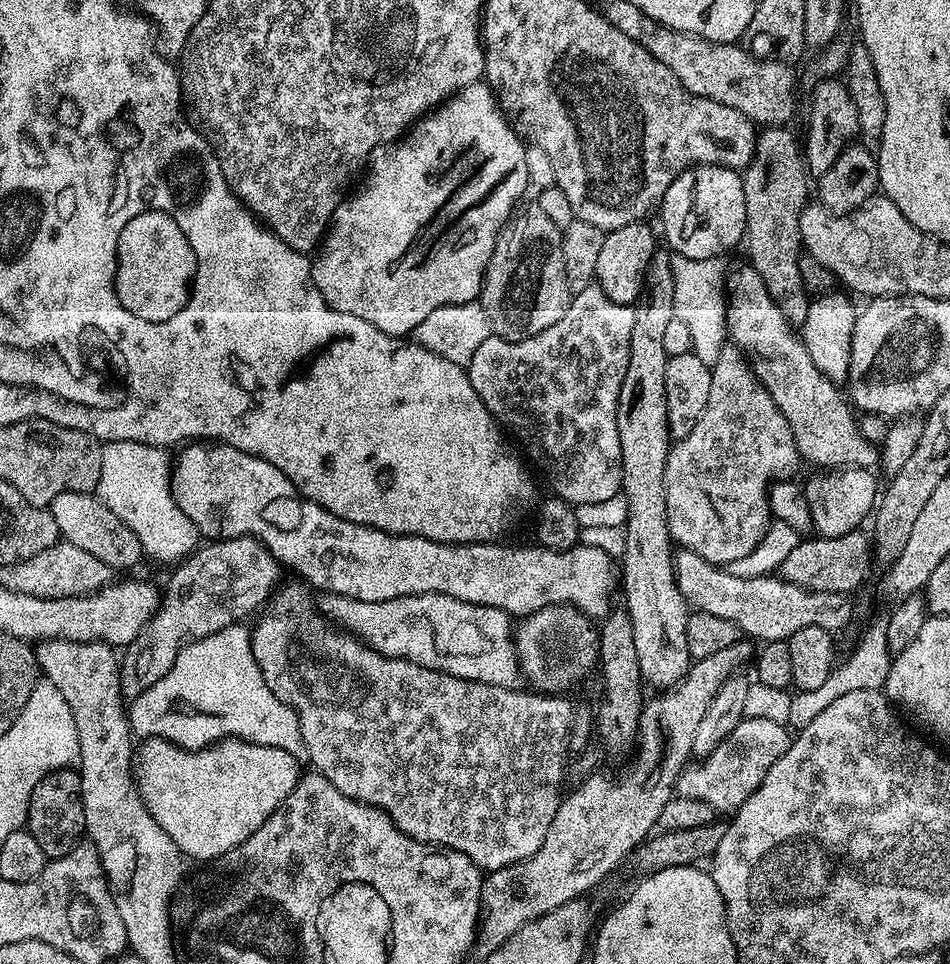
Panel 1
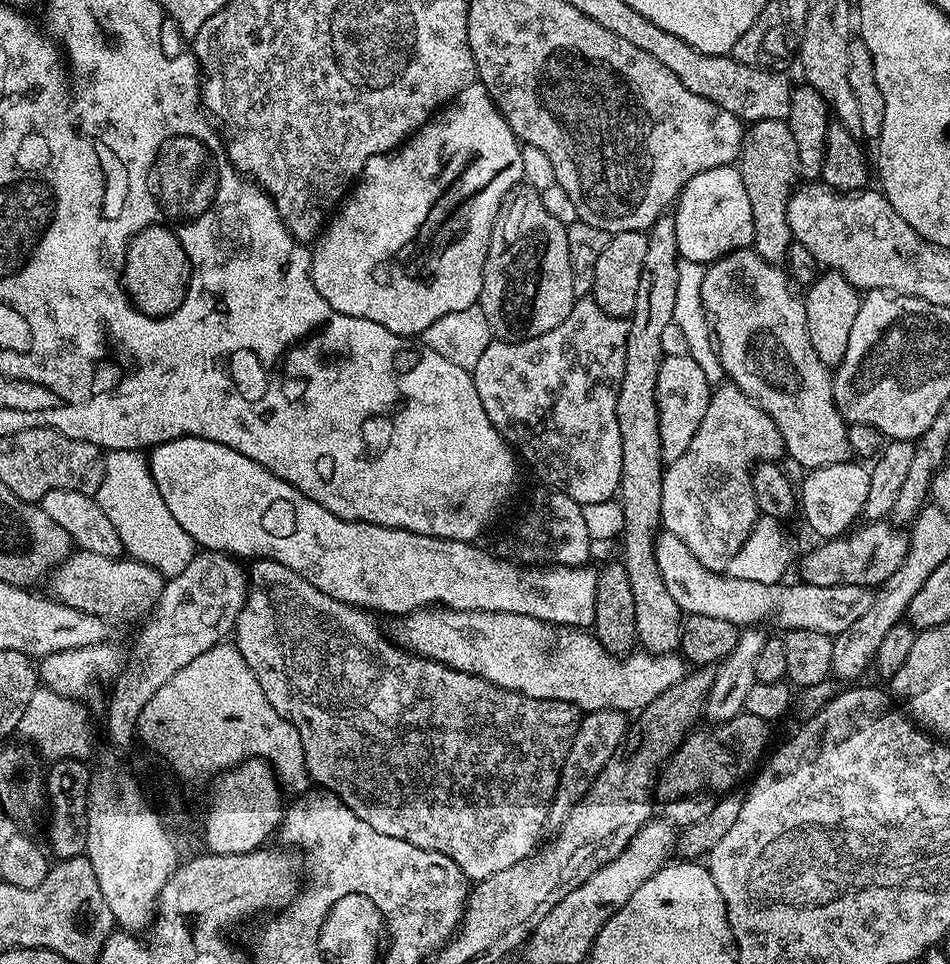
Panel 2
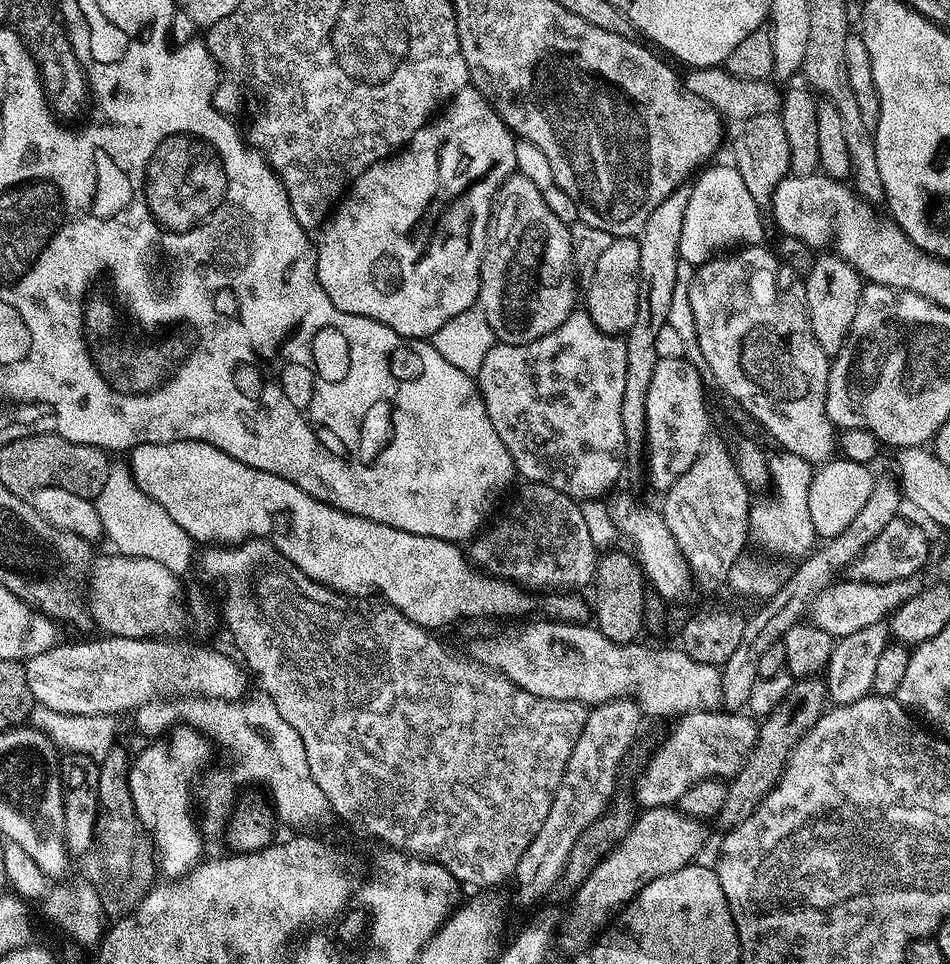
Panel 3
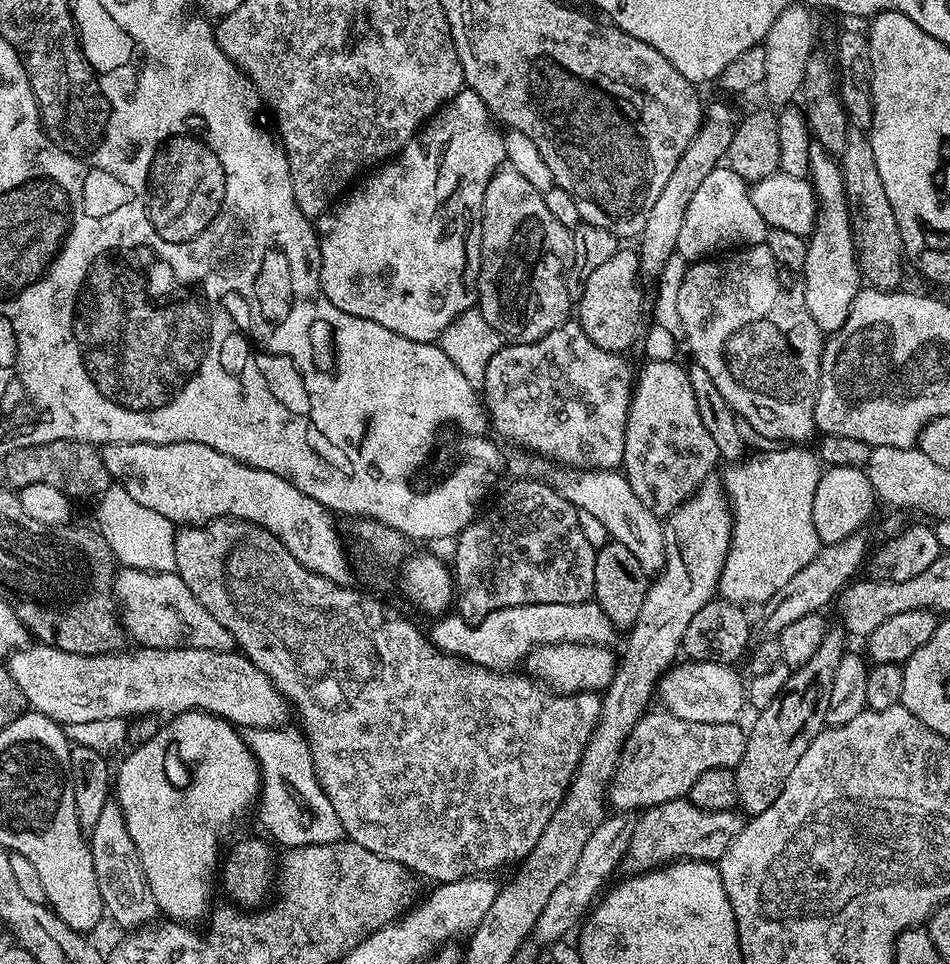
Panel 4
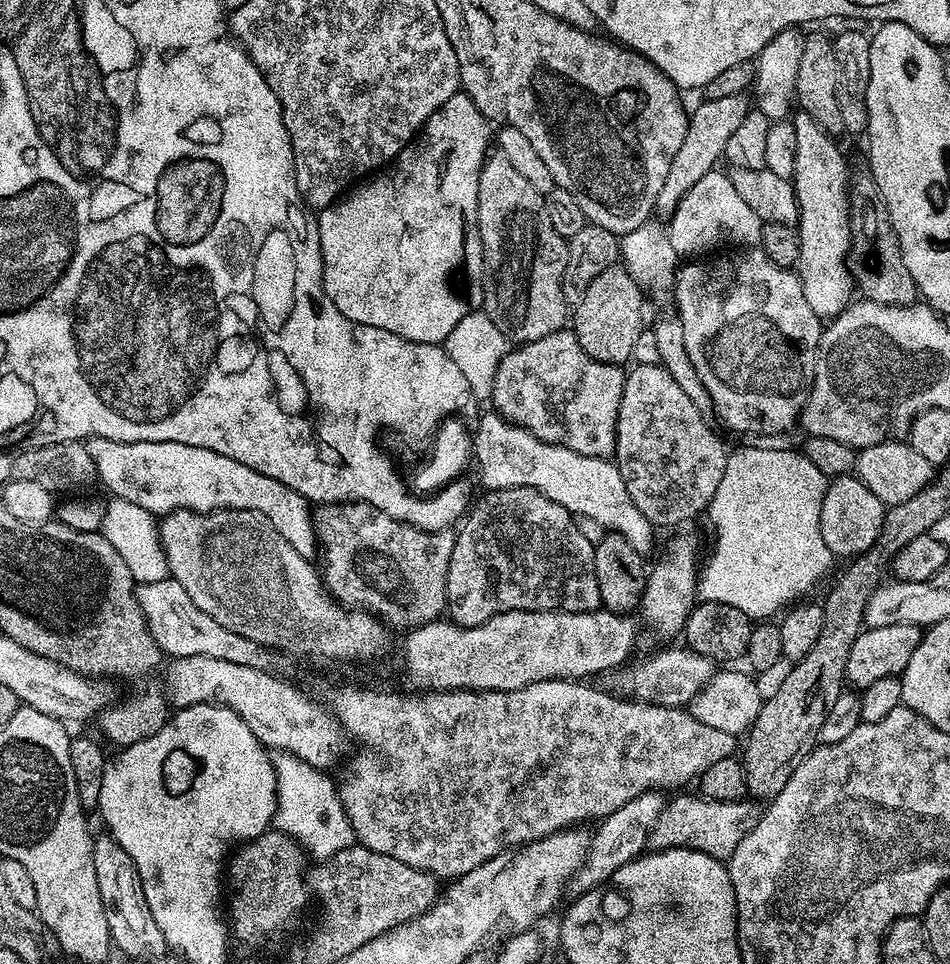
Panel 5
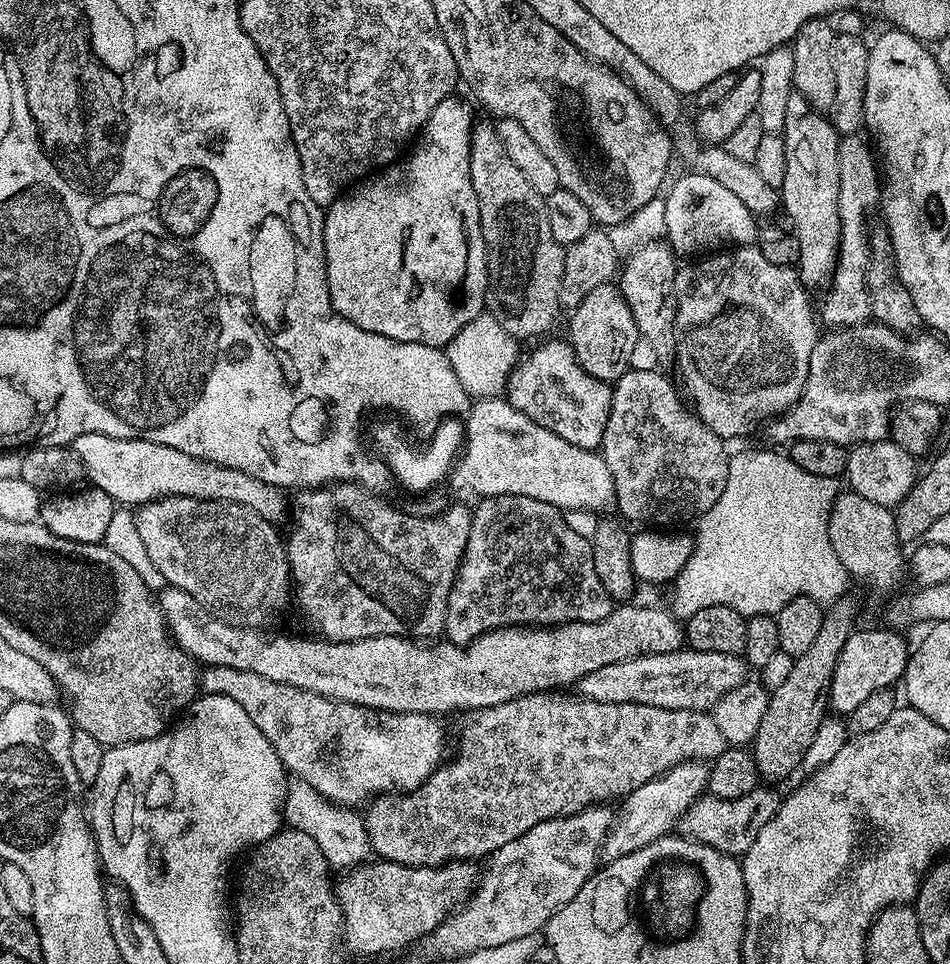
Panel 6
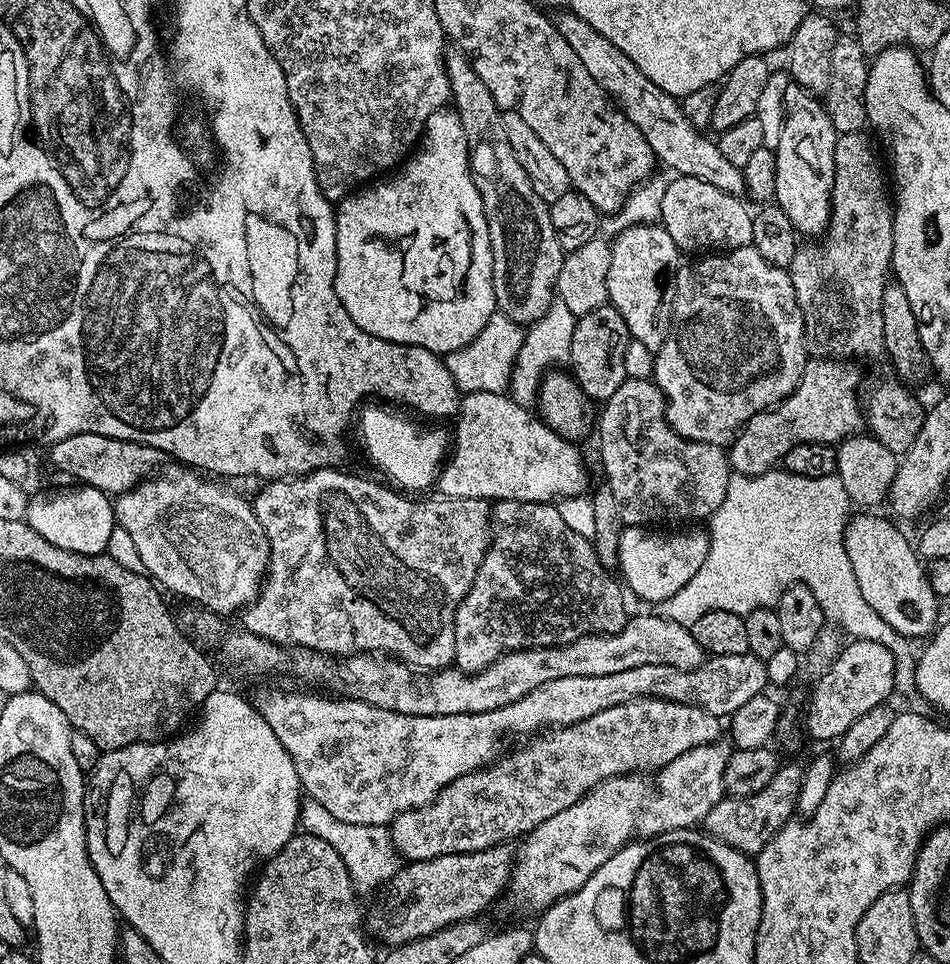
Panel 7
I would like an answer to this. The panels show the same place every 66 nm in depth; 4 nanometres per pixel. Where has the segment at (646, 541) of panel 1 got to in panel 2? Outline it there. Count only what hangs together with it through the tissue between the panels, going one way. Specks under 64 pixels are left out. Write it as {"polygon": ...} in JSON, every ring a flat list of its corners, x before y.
{"polygon":[[675,215,659,216,646,232,646,258,638,281,634,310,628,320,626,338,626,370,618,390,618,434,622,438,622,478,618,499,624,508,624,557,622,563,630,574,630,590,634,593,636,639,643,651,672,654,680,646,682,613,678,602,670,598,656,561,656,535,661,527,662,482,666,462,662,459,658,438,658,366,664,361,661,335,666,324,673,321,677,301,678,250]]}

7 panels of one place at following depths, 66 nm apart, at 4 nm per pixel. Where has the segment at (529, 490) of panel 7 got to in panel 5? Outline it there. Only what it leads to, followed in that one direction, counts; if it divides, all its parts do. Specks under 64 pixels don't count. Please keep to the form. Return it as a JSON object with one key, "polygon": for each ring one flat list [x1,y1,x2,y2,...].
{"polygon":[[488,410,488,413,480,420,480,425,474,428,474,468,480,471,480,480,485,485,485,489,493,488,533,488,546,498,566,506,566,510,573,516,585,516,594,518,609,532,622,534,634,550,641,554,648,554,652,548,652,532,654,526,642,514,634,502,626,494,626,482,622,482,622,474,616,469,615,463,611,459,602,456,583,456,566,446,558,446,530,434,530,430,519,428,516,424,511,424,509,420,504,419,499,412]]}

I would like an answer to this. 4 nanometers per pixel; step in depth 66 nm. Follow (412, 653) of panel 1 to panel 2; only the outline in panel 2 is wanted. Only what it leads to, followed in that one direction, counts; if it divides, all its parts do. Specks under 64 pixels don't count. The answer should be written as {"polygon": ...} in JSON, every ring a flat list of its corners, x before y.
{"polygon":[[419,608,395,621,395,643,401,648,425,656,439,664,462,670,471,676,482,678,499,688,522,694,526,698,570,702,581,713,597,712,603,708,635,713,670,686,680,683,686,675,686,664,676,654,653,654,643,650,633,650,623,658,607,652,591,631,583,628,566,628,558,624,548,624,545,620,530,618,526,614,502,614,501,612,471,612,453,608]]}

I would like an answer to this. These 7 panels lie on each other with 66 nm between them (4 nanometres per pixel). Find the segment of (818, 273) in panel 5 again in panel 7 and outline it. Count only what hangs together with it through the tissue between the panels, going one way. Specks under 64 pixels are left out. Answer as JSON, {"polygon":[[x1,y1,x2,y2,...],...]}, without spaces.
{"polygon":[[794,82,786,86,784,112,782,136,775,148,774,203,790,218,801,237,820,238,828,229,832,209,834,146,838,134,823,103]]}

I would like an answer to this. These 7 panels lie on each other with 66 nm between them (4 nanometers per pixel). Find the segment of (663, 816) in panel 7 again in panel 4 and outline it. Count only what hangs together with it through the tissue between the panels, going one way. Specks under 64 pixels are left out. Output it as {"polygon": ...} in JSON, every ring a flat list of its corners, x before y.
{"polygon":[[605,815,598,830,594,830,590,838,586,838,586,846,582,846,582,858,578,858,578,866,574,866,570,878,566,878,566,882,562,882,562,886,558,886,554,894,550,894,550,902,546,902,536,923,534,940,540,944,552,944,555,940,562,939,572,927,575,929,585,919,586,913,609,883,607,880,611,878,612,871,623,865,624,855,628,853,630,846,633,825,633,821,627,815]]}

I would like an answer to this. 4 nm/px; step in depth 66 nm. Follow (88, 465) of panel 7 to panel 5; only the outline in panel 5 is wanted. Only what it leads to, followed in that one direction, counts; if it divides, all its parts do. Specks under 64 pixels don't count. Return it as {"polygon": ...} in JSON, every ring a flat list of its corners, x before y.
{"polygon":[[101,436,91,437,87,446,99,483,104,483,115,499,130,502,133,508,140,508,145,514,167,514,180,508,195,512,217,512,223,508,258,510,258,514,266,514,270,526,274,526,274,530,278,530,278,534,282,534,298,554,309,558,317,555,316,525,310,501,290,486,274,478,266,478,266,474,258,474,258,470,250,470,250,466,242,466,242,462,234,462,234,458,226,454,218,454,202,446,186,446,182,442,118,442]]}

